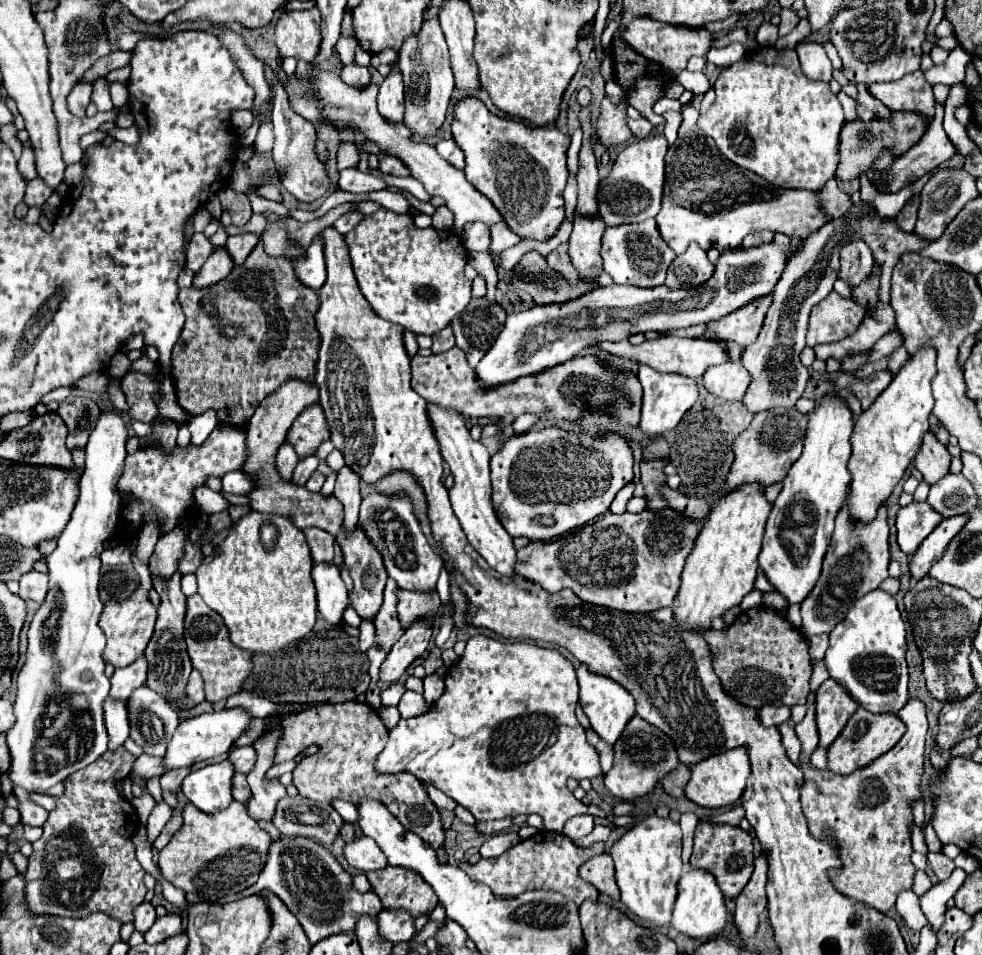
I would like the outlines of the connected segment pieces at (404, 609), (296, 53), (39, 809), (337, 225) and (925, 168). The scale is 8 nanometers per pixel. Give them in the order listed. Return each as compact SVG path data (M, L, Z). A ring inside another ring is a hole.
M401 590L399 592L399 602L397 602L397 612L399 612L399 622L401 628L407 630L411 628L415 622L427 618L427 616L435 616L435 612L439 610L441 600L437 590L431 590L431 606L429 606L429 598L425 594L417 594L415 590Z
M283 10L279 20L275 22L275 46L283 58L293 56L295 60L305 60L311 62L311 58L319 50L319 10Z
M15 788L14 794L19 800L17 808L19 808L19 814L21 814L21 824L25 824L25 826L43 826L45 820L49 818L49 812L43 806L35 804L29 793L22 788Z
M350 211L342 215L332 226L341 234L345 235L351 231L362 219L362 214Z
M935 101L935 116L931 120L931 126L925 130L923 138L905 154L901 154L887 172L881 172L887 180L887 192L897 192L907 182L929 174L939 164L959 154L957 146L949 140L949 136L943 130L943 115L943 106Z

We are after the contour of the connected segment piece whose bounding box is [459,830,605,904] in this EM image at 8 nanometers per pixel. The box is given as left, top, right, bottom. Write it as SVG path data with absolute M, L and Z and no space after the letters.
M537 832L535 836L521 840L517 846L507 850L497 858L481 858L477 864L461 862L459 868L479 884L489 886L497 896L519 896L529 890L551 890L563 894L567 900L581 904L585 900L597 902L599 892L579 878L579 866L587 862L587 858L599 856L605 852L605 842L597 842L589 848L575 846L565 834L551 834L551 832Z

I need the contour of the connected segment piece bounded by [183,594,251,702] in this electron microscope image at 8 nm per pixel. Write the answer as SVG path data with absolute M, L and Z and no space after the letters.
M197 594L187 598L187 614L185 614L185 642L187 652L193 662L193 668L197 668L203 674L205 680L205 696L209 702L217 702L221 698L229 698L231 694L239 692L239 686L243 678L251 672L251 652L239 650L231 644L227 638L227 628L219 614L215 614Z

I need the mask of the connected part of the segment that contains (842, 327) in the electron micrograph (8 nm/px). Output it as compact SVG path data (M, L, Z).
M831 292L811 310L807 346L835 342L851 336L863 316L865 310L859 308L853 300L845 300L837 292Z

